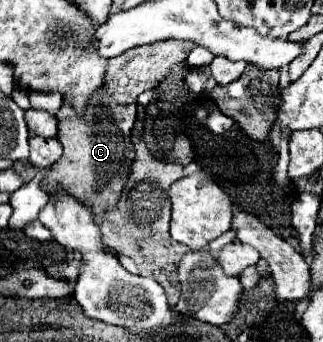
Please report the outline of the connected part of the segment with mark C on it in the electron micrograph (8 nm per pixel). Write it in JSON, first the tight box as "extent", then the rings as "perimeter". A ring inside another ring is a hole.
{"extent":[42,40,196,216],"perimeter":[[[166,40],[150,46],[138,46],[122,56],[110,58],[108,72],[106,72],[106,88],[98,92],[84,116],[78,116],[70,104],[62,104],[58,110],[58,142],[64,148],[60,160],[52,164],[52,170],[42,180],[44,190],[52,190],[54,186],[62,186],[78,200],[86,202],[94,208],[94,214],[100,216],[102,212],[110,210],[120,196],[120,190],[126,184],[130,164],[134,160],[134,146],[130,142],[130,130],[136,122],[136,98],[144,90],[152,90],[170,70],[170,66],[184,62],[188,50],[196,44],[180,42],[180,40]]]}

